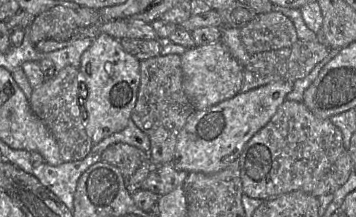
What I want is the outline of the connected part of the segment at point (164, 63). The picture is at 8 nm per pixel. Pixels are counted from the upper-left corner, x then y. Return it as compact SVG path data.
M158 55L141 60L139 65L140 83L131 120L149 136L148 159L157 168L174 159L178 133L195 109L183 89L180 55Z

